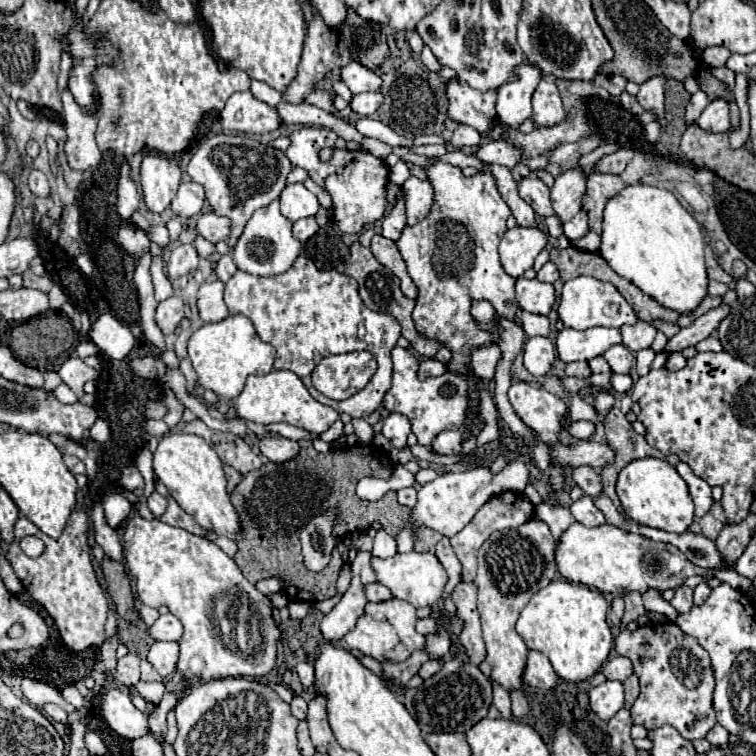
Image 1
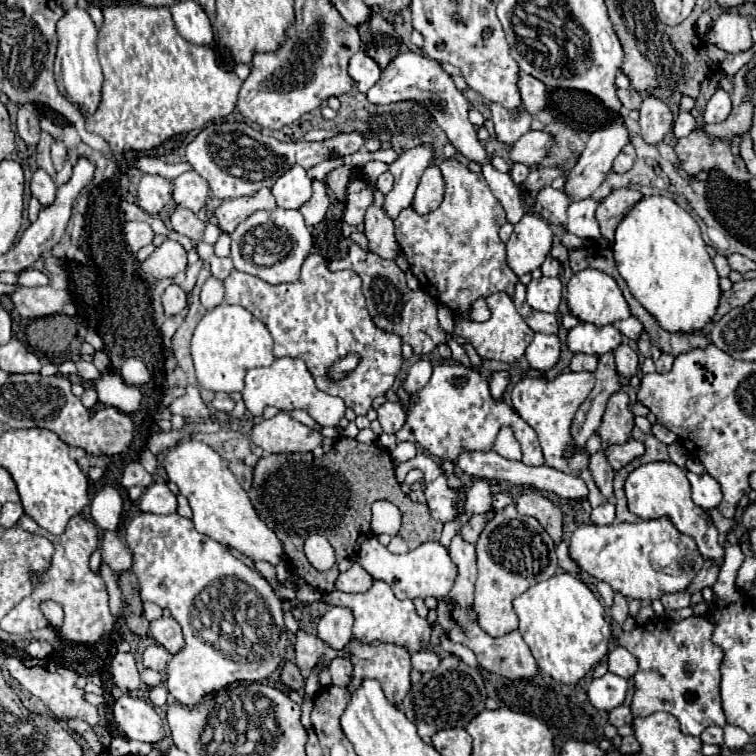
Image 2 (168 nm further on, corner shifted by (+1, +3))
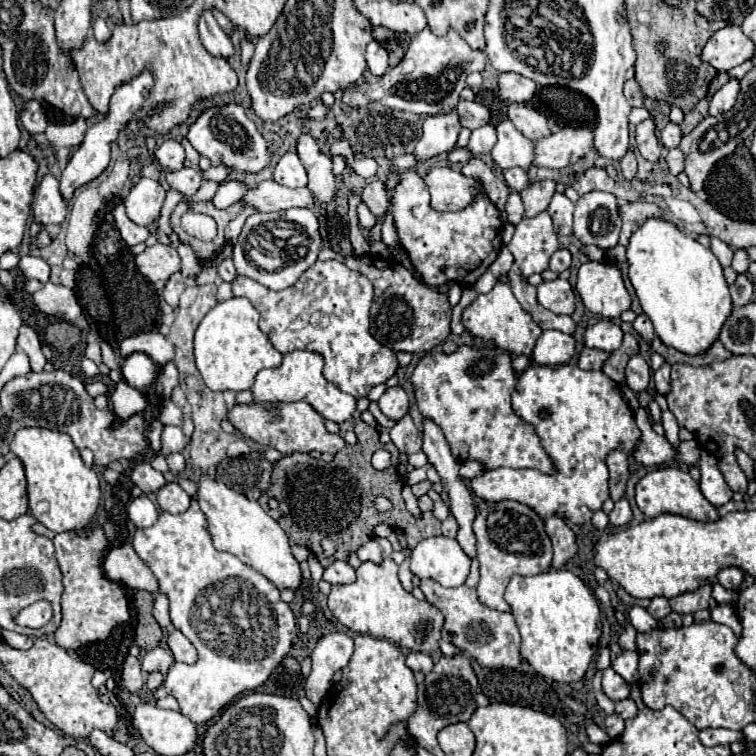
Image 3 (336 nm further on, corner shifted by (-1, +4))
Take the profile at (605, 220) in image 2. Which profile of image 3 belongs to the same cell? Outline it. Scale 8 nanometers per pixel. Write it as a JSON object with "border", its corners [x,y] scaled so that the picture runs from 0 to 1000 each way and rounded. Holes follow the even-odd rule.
{"border":[[[837,266],[837,269],[821,269],[819,271],[819,284],[824,292],[821,308],[819,308],[819,321],[829,324],[835,308],[856,290],[856,287],[874,287],[874,279],[866,269],[858,266]]]}

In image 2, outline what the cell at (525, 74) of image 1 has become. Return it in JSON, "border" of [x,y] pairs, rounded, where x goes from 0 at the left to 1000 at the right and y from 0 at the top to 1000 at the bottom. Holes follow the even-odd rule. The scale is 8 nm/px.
{"border":[[[657,138],[649,140],[649,148],[652,148],[649,159],[655,161],[655,183],[657,183],[657,188],[668,190],[671,196],[679,193],[692,177],[700,175],[702,151],[697,151],[692,143],[684,146],[687,148],[684,159],[676,159],[673,146],[668,146],[665,140],[657,140]]]}

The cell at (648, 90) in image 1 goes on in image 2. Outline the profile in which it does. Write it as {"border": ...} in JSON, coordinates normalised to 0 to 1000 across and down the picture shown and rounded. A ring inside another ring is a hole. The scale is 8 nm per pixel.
{"border":[[[853,127],[851,138],[845,143],[845,177],[848,183],[866,193],[877,185],[877,180],[888,172],[890,167],[890,151],[882,143],[882,138],[877,138],[874,132],[869,132],[866,127]]]}

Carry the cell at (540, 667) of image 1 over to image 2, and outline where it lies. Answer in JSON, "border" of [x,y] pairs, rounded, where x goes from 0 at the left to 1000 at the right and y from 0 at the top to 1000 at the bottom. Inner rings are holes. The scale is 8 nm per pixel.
{"border":[[[594,788],[578,794],[578,823],[583,825],[583,831],[589,833],[594,847],[612,852],[620,860],[626,860],[636,884],[642,884],[644,889],[663,892],[673,899],[689,899],[689,897],[710,894],[710,876],[705,876],[705,865],[702,865],[700,854],[694,852],[694,847],[689,844],[687,833],[671,836],[668,841],[660,841],[660,844],[652,844],[642,833],[636,833],[634,823],[631,823],[631,810],[626,804],[610,804]]]}

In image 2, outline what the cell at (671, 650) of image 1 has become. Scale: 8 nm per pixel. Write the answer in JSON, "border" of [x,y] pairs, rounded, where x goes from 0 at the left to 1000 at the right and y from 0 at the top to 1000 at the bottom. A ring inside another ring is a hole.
{"border":[[[914,815],[901,823],[874,820],[874,831],[866,823],[856,823],[819,841],[819,852],[845,876],[845,886],[837,894],[837,947],[858,947],[869,939],[880,939],[898,952],[901,968],[914,974],[925,974],[940,958],[954,963],[962,960],[951,918],[951,881],[956,873],[956,860],[940,849],[940,839],[943,825],[933,815]]]}

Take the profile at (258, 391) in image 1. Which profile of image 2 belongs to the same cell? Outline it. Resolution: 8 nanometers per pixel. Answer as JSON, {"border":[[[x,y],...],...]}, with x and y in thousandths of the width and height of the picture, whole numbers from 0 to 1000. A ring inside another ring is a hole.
{"border":[[[366,474],[353,487],[335,487],[324,497],[321,532],[335,550],[345,550],[351,537],[364,537],[369,542],[403,542],[425,563],[448,563],[448,556],[456,550],[456,532],[446,524],[430,521],[417,511],[417,503],[398,474]]]}

